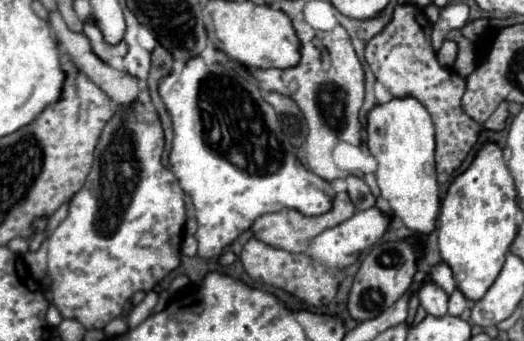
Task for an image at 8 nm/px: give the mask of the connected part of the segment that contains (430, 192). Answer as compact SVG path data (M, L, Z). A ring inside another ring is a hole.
M412 96L392 98L386 104L374 106L366 114L366 132L368 132L368 150L378 162L376 180L382 196L390 202L392 214L402 218L402 222L416 234L430 234L436 226L436 218L440 212L440 190L436 182L436 166L434 166L434 124L428 110Z

